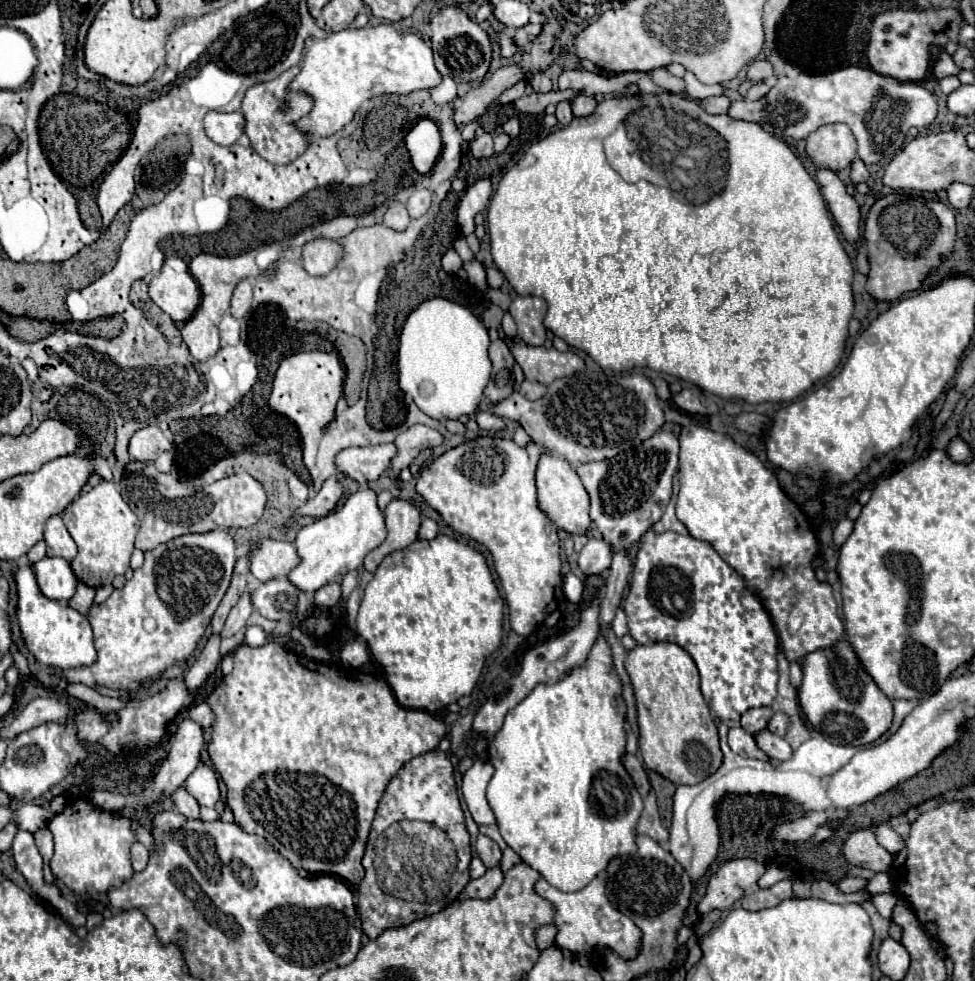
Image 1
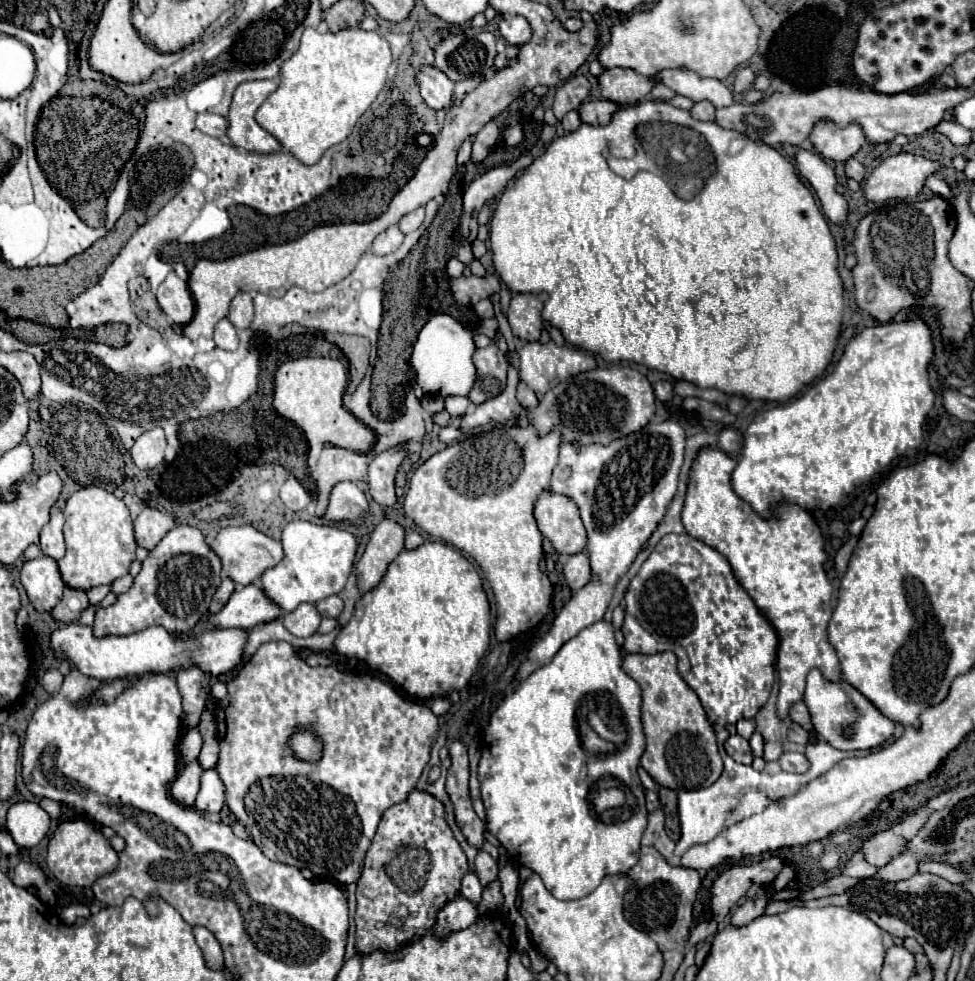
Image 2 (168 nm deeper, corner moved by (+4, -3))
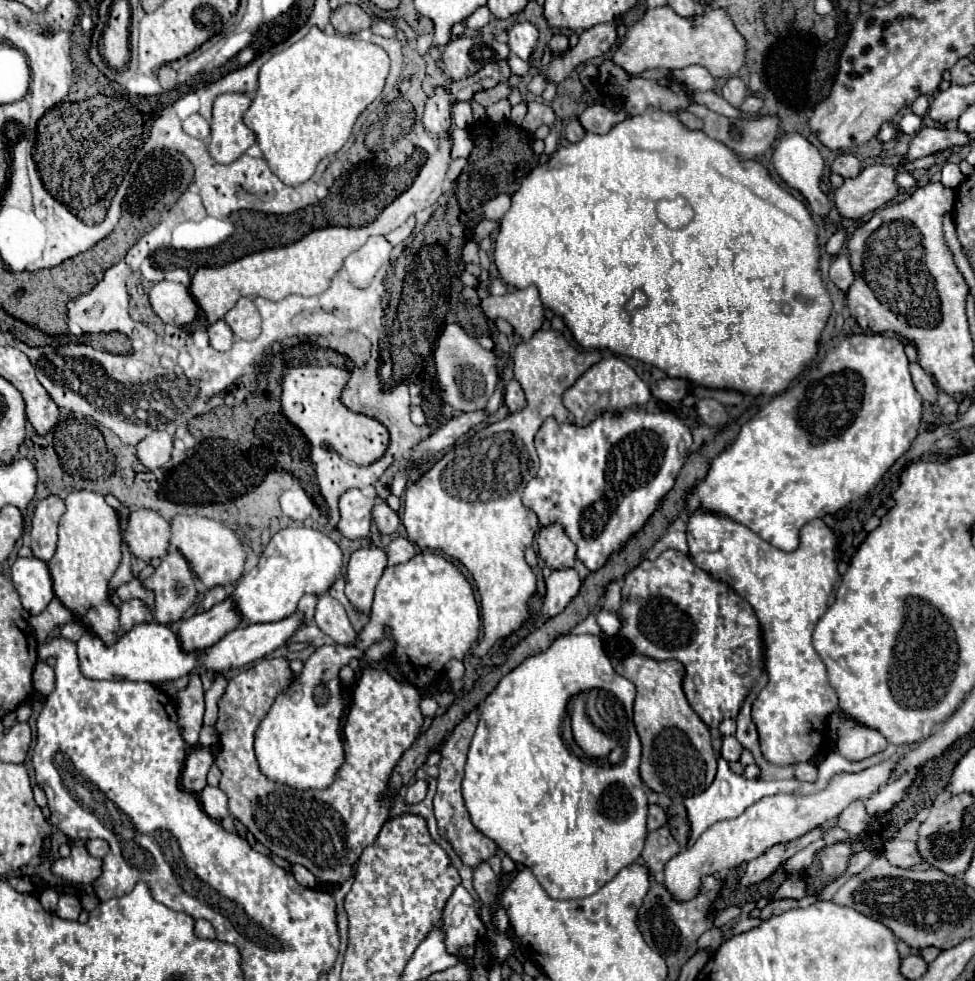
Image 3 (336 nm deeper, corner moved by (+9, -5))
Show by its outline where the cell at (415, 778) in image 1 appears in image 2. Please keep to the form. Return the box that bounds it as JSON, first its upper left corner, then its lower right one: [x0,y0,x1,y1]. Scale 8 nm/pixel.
[355,788,467,954]

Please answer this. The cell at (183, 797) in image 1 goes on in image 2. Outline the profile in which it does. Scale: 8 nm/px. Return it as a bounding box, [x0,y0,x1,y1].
[169,762,203,808]

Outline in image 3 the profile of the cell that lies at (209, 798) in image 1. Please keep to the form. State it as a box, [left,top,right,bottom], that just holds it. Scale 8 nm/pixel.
[200,786,230,820]

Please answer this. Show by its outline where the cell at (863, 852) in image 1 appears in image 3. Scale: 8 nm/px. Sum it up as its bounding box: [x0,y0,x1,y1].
[884,838,924,868]

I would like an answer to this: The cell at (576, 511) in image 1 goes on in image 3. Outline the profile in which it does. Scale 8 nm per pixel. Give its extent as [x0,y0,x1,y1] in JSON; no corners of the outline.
[538,526,576,570]

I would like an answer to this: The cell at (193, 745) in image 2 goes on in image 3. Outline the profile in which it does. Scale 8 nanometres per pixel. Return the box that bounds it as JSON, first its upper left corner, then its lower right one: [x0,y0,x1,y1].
[200,726,218,746]

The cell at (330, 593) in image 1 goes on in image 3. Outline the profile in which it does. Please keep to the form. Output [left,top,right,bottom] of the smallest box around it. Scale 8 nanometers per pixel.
[316,594,358,646]

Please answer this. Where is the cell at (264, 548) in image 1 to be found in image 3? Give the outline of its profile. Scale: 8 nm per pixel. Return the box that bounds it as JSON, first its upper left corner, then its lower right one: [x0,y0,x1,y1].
[170,514,246,588]

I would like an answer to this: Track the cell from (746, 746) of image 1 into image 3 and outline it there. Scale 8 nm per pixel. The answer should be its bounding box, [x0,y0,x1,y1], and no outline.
[720,736,742,762]

